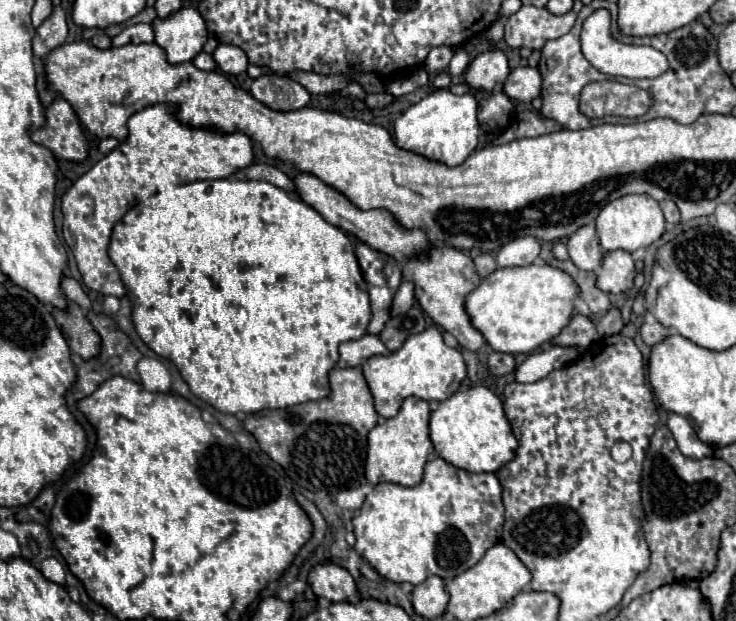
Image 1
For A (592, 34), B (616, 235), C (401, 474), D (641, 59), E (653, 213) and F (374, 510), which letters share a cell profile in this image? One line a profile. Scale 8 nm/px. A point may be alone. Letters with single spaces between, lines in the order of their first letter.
A D
B E
C
F

